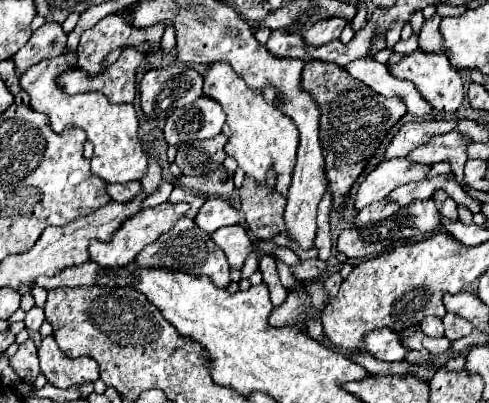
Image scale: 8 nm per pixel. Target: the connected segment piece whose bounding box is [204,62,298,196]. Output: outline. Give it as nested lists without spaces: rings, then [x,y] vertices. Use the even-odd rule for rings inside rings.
[[[226,62],[212,64],[210,70],[204,74],[204,94],[220,102],[226,114],[226,122],[222,128],[222,134],[228,136],[228,144],[224,148],[226,154],[234,158],[238,166],[246,172],[246,176],[254,178],[256,184],[260,186],[266,184],[266,176],[270,168],[274,168],[276,172],[274,190],[286,196],[292,182],[292,170],[296,164],[296,150],[298,150],[296,124],[286,114],[276,110],[274,104],[266,104],[262,92],[250,90]]]

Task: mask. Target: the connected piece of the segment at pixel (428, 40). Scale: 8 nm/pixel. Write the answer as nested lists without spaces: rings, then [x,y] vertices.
[[[436,14],[434,18],[426,20],[424,26],[422,26],[420,40],[418,40],[418,48],[424,50],[426,54],[438,54],[438,52],[444,52],[444,44],[442,44],[440,30],[438,30],[440,22],[442,22],[442,16]]]

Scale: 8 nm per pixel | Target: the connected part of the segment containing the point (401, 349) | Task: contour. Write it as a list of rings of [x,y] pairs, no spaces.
[[[380,328],[370,332],[366,338],[366,350],[384,362],[396,362],[396,360],[404,360],[406,356],[406,346],[400,342],[400,336],[396,330],[392,328]]]

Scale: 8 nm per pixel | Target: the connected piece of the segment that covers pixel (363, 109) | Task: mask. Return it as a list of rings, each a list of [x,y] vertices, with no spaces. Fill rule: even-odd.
[[[306,62],[302,86],[312,92],[320,104],[320,142],[326,158],[330,192],[334,196],[334,208],[342,210],[344,196],[350,186],[364,170],[368,158],[380,146],[386,132],[406,114],[406,106],[398,98],[384,98],[376,94],[370,86],[352,78],[346,68],[336,66],[334,62]]]

